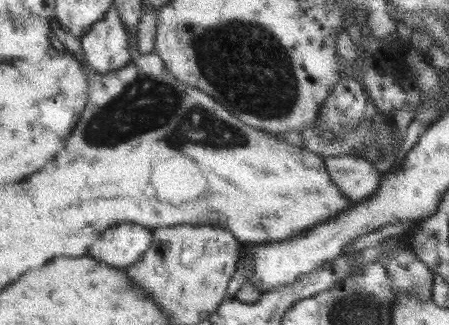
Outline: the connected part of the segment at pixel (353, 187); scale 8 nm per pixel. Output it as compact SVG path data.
M328 156L323 162L330 179L346 197L361 202L376 193L382 173L360 156Z

